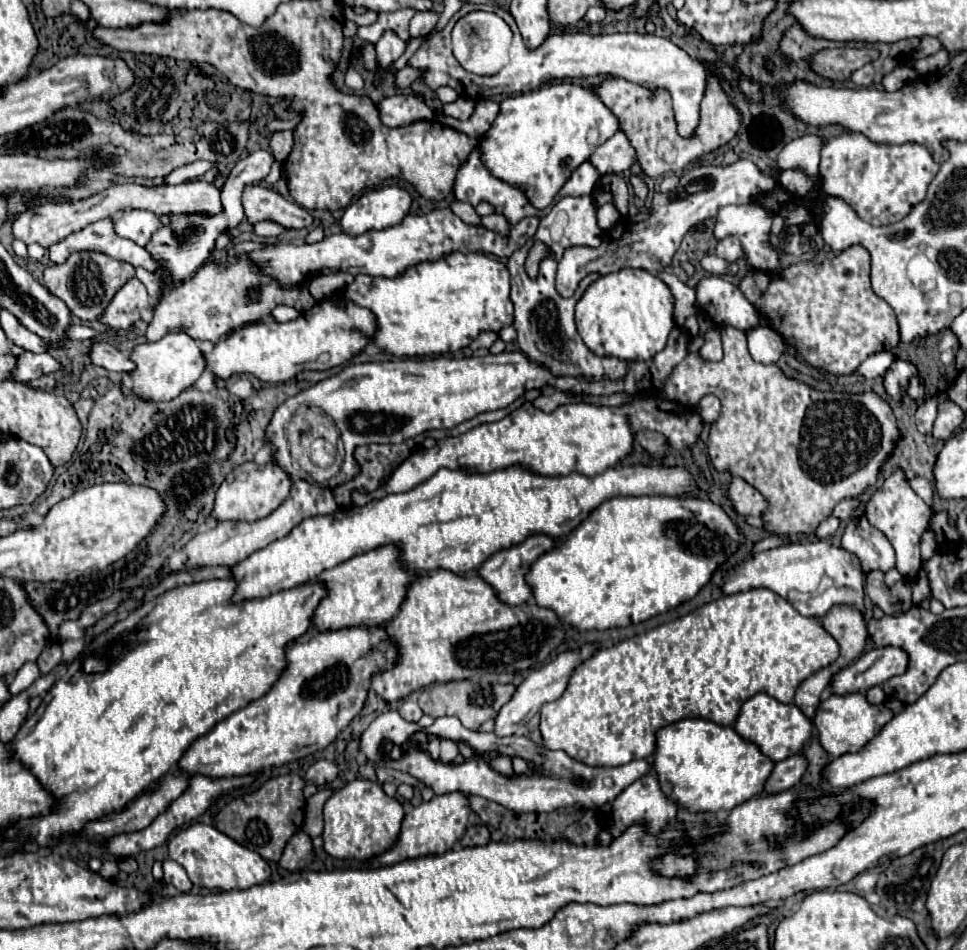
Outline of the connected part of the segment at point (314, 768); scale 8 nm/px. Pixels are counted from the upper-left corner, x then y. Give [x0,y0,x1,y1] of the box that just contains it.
[305,759,339,787]

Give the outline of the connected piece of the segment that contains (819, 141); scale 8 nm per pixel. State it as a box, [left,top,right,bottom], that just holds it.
[777,135,827,175]

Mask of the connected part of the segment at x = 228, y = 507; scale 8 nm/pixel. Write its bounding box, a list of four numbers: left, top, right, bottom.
[213,461,293,521]

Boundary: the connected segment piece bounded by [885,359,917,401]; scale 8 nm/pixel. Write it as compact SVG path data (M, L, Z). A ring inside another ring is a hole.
M895 359L893 367L889 367L889 371L885 375L885 389L887 389L887 393L893 399L901 401L903 391L907 387L907 379L909 379L909 375L915 375L915 373L917 373L917 369L915 369L913 363L905 363L901 359Z

